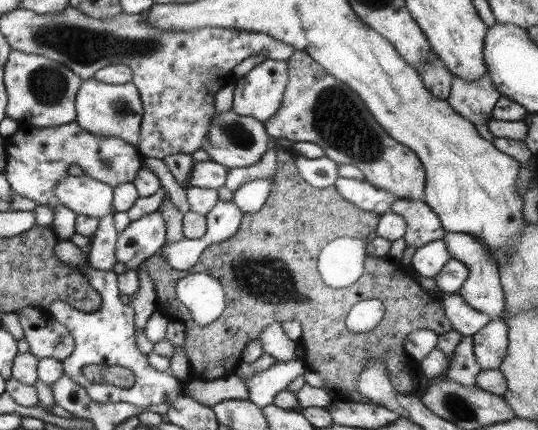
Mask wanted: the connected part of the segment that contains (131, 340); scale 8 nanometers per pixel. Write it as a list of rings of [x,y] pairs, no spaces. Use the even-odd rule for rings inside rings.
[[[79,265],[74,271],[79,272],[89,285],[101,296],[101,305],[93,313],[83,313],[73,309],[69,304],[59,300],[49,303],[47,311],[55,321],[67,328],[74,339],[74,349],[60,363],[62,373],[74,383],[85,389],[87,396],[96,403],[127,403],[135,408],[145,408],[149,405],[167,404],[168,406],[181,395],[182,382],[172,377],[171,373],[159,372],[148,365],[146,355],[135,346],[134,311],[128,304],[123,304],[119,298],[120,291],[116,284],[118,276],[113,270],[101,271],[91,266]],[[101,364],[103,367],[115,366],[130,370],[134,384],[127,389],[117,388],[110,384],[91,384],[82,376],[81,369],[87,365]]]

